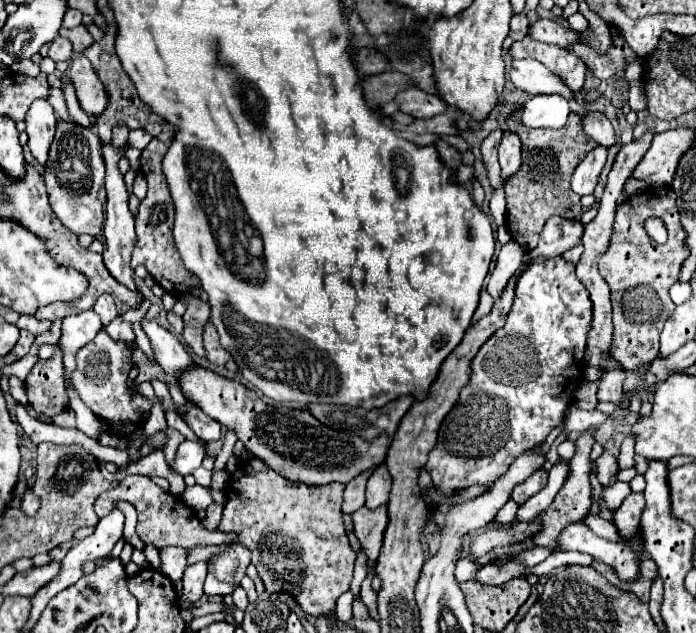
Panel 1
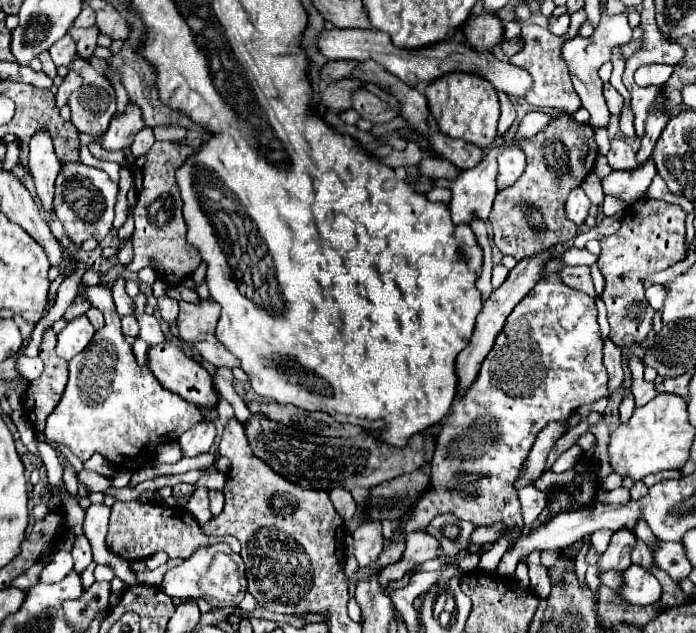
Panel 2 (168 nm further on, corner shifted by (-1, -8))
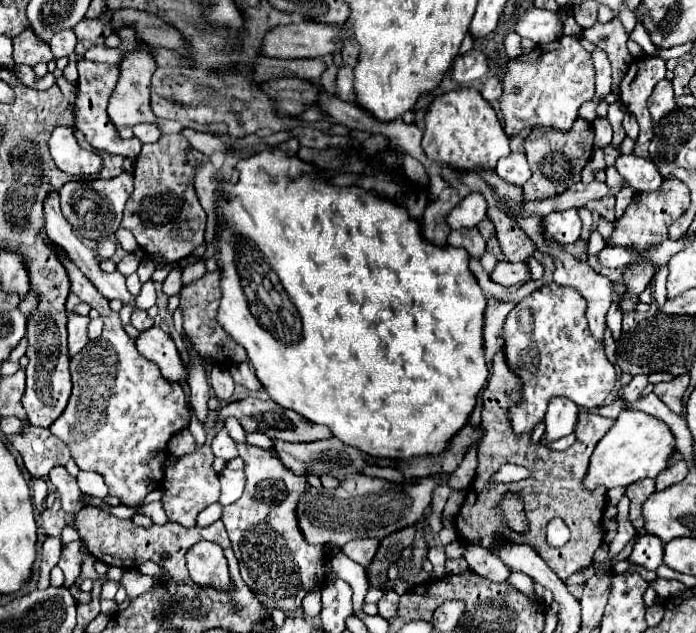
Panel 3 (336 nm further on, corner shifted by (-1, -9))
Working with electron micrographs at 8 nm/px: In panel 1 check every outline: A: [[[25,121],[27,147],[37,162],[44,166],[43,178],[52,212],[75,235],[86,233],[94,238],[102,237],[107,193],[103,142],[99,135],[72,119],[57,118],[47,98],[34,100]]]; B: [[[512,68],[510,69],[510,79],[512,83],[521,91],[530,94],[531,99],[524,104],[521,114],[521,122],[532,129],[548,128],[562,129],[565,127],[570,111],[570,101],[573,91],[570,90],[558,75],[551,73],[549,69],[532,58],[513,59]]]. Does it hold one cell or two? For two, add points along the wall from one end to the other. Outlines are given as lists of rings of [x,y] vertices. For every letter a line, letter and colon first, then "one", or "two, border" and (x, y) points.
A: two, border (57, 118), (54, 125), (54, 135), (49, 145), (44, 166)
B: two, border (532, 96), (543, 93), (557, 93), (568, 98)

